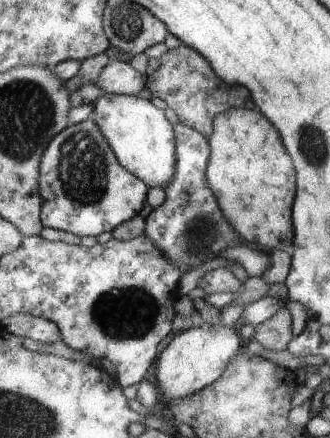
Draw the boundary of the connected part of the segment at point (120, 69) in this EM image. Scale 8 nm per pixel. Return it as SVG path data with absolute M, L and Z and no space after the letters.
M111 62L104 72L95 80L93 85L100 90L100 93L137 95L146 88L146 73L138 72L134 66L126 62Z

